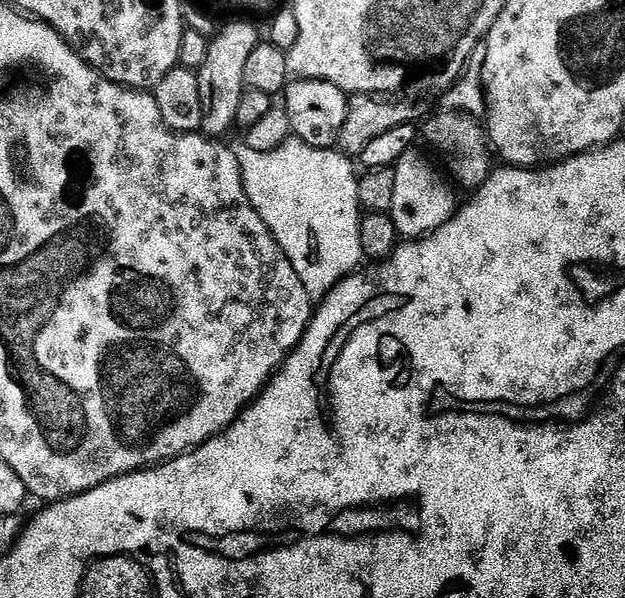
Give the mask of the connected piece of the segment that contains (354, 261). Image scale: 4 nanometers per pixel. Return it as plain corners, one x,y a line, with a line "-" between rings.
294,136
269,152
257,152
246,144
236,145
234,151
249,204
293,264
293,272
312,299
321,300
341,279
360,269
364,256
359,231
359,180
350,157
335,148
313,148

